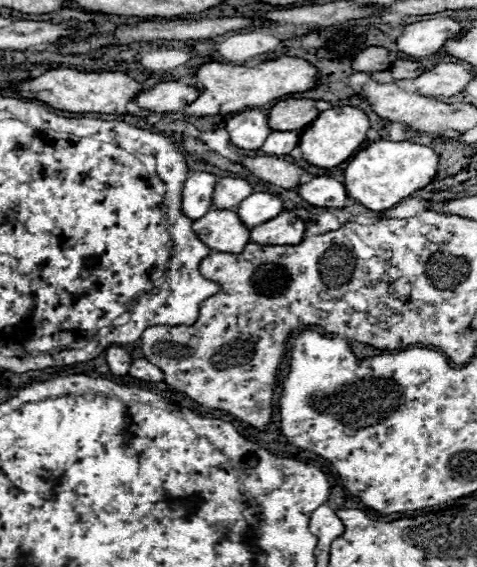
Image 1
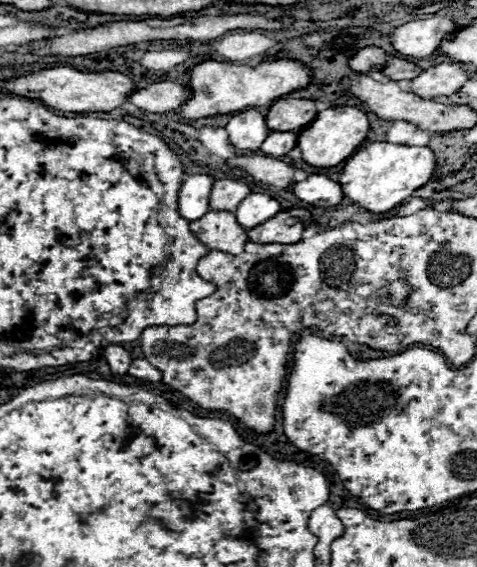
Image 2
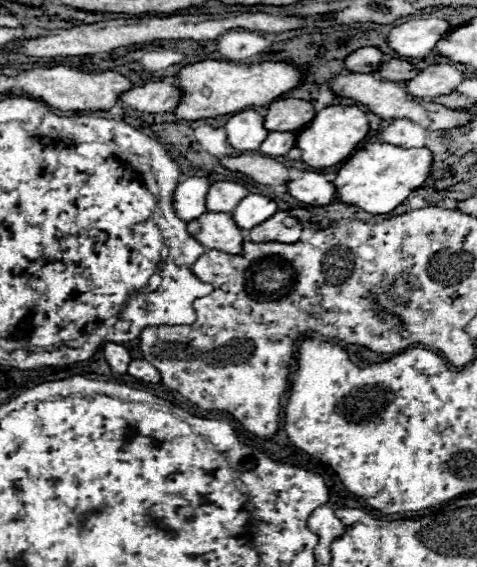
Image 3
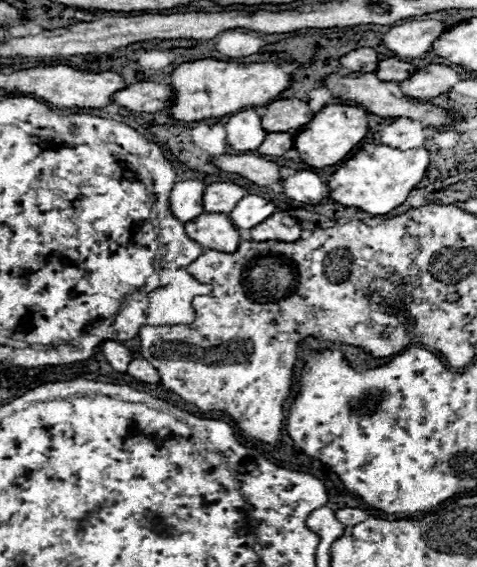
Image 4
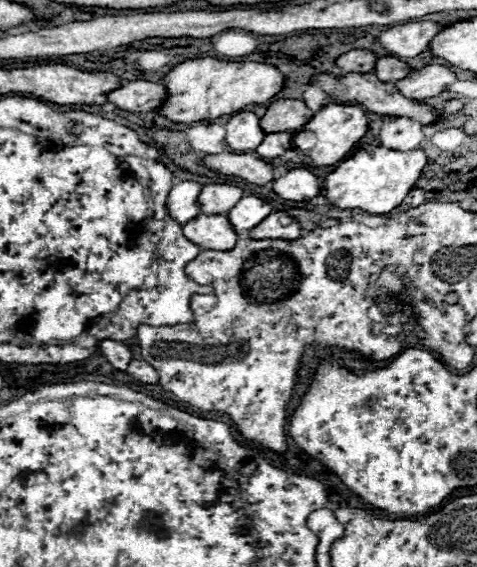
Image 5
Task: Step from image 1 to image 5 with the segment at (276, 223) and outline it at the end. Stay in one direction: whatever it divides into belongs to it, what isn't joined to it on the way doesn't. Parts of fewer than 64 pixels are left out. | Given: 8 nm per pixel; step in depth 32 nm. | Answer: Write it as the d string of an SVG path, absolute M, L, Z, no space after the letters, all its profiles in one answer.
M274 212L266 222L260 222L250 230L250 238L266 240L266 238L280 238L280 240L296 240L300 236L300 224L288 216L286 212Z

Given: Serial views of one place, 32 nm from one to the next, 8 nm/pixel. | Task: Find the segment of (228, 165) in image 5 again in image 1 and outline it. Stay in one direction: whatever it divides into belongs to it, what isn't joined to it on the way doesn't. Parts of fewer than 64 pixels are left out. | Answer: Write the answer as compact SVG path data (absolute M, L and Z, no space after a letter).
M254 156L254 158L240 158L238 160L244 168L248 168L258 180L276 184L280 188L296 188L300 184L298 176L304 172L302 168L272 158L272 156Z

